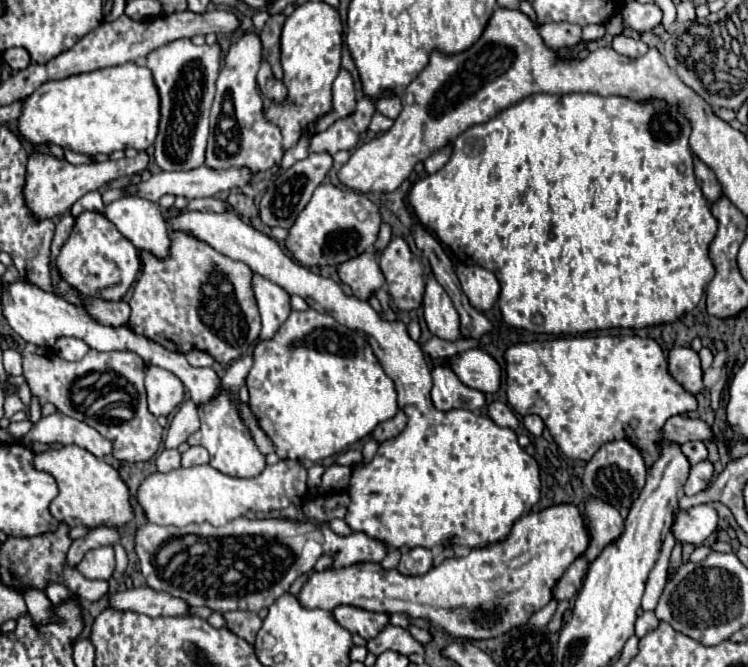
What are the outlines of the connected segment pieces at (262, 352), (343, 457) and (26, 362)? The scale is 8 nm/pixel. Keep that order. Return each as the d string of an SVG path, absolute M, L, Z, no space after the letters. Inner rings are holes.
M308 308L306 312L292 310L288 320L278 328L278 334L254 348L254 366L246 378L250 392L250 408L258 418L260 428L274 442L280 458L300 458L318 462L330 458L368 434L398 412L394 382L382 370L372 346L360 334L338 324L330 314Z
M346 450L346 452L342 452L342 454L338 454L336 456L336 460L334 460L334 464L338 464L338 466L356 466L356 464L360 464L360 460L362 460L362 452L360 450Z
M26 344L22 350L22 366L24 376L28 380L32 396L40 400L40 404L52 402L62 414L72 416L88 426L96 428L106 440L112 442L112 456L118 462L144 462L150 460L160 442L162 442L162 426L158 424L156 416L148 412L146 406L146 388L144 388L144 374L146 364L134 352L98 352L88 350L88 354L78 362L68 362L50 352L50 348L40 348L34 344Z

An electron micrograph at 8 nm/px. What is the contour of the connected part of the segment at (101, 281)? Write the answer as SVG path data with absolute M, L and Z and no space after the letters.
M82 212L70 232L68 242L58 254L58 270L62 280L82 294L122 300L140 272L140 256L136 246L120 234L120 230L100 212Z

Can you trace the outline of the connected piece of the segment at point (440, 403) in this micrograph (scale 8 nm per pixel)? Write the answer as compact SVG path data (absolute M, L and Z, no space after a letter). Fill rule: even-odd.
M438 366L432 370L432 402L438 410L450 412L456 408L466 408L466 410L480 410L486 402L484 394L480 390L468 388L466 384L460 382L460 378L452 372L448 366Z

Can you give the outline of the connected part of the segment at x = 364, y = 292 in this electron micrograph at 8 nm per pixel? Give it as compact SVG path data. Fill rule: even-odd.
M372 252L360 254L358 258L352 258L350 262L338 266L338 276L360 300L368 300L368 296L372 296L384 284L384 276Z

